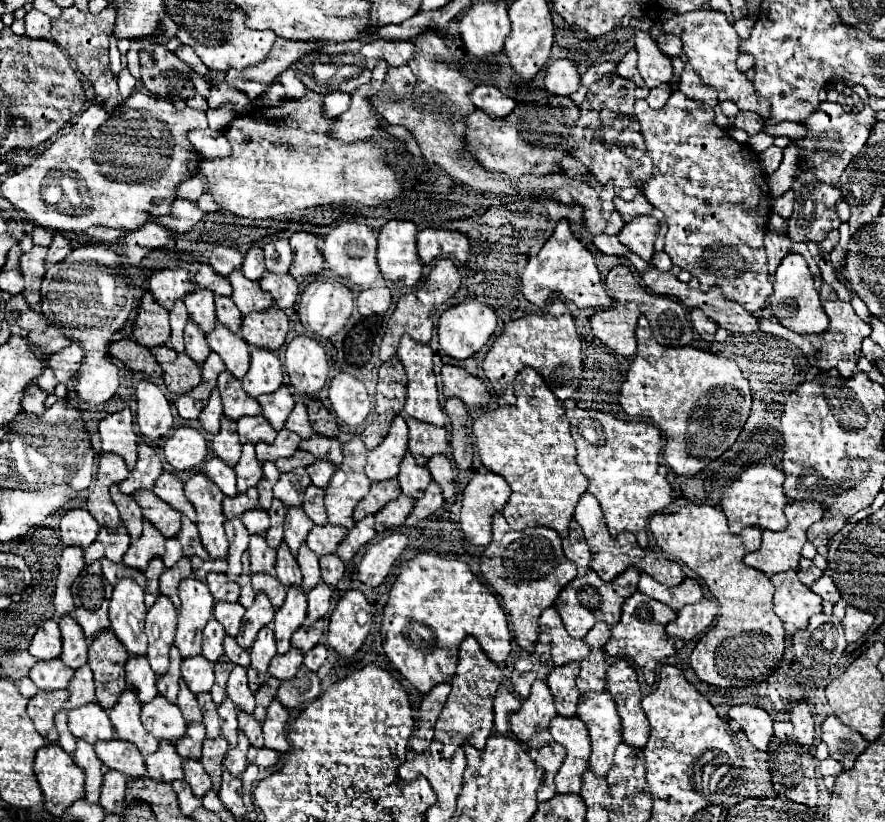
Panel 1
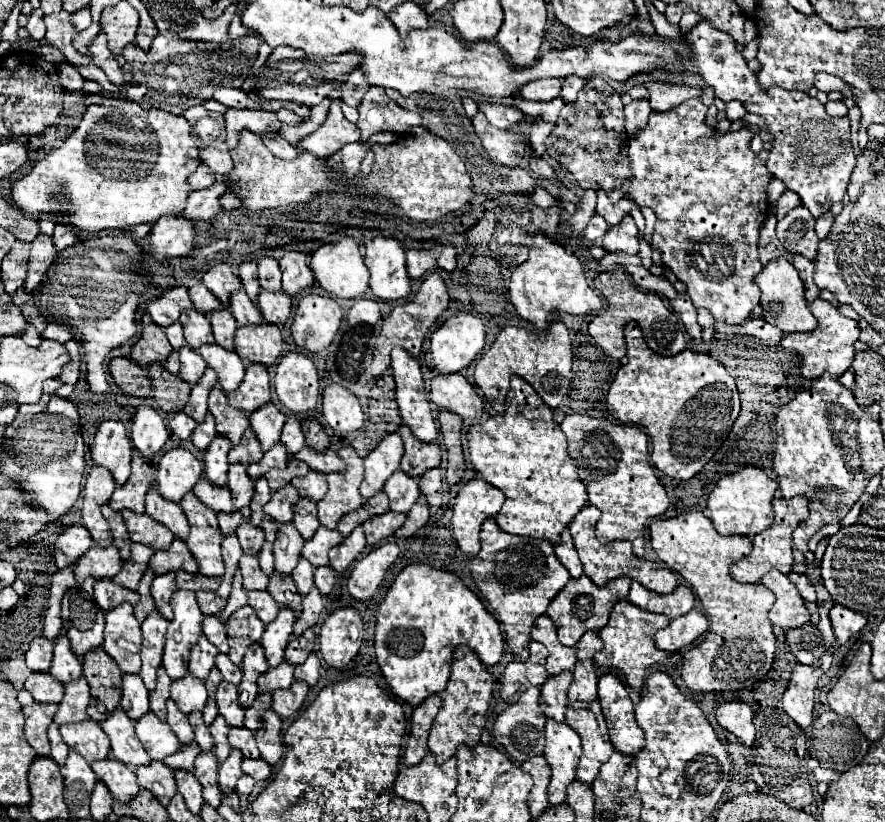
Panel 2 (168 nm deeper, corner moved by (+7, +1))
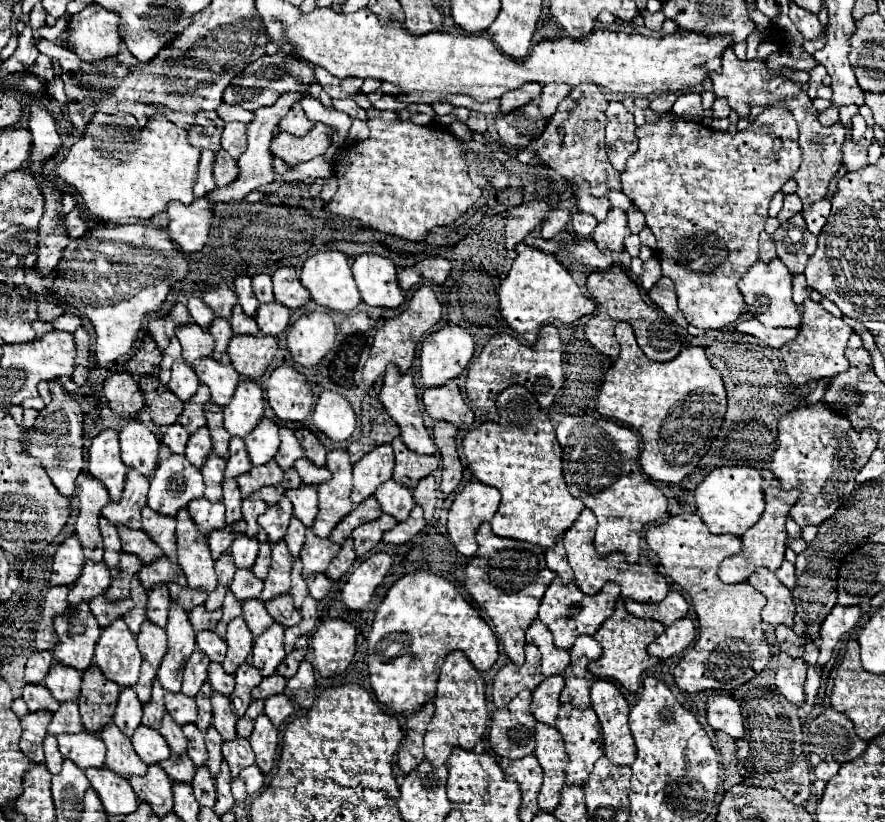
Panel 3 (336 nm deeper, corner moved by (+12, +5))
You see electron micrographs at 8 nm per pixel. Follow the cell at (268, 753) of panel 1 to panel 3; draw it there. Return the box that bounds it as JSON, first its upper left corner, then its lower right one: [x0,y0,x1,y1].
[239,764,263,794]

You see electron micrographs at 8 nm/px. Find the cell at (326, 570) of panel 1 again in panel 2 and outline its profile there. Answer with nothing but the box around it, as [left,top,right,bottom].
[314,566,336,594]

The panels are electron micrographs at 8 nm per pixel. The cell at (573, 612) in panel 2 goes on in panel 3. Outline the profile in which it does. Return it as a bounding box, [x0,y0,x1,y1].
[539,578,611,650]

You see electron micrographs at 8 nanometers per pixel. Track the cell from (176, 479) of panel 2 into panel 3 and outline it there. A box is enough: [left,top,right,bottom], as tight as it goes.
[147,454,203,516]

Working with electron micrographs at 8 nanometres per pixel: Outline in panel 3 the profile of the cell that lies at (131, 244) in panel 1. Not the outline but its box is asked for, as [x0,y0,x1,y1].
[167,198,211,252]

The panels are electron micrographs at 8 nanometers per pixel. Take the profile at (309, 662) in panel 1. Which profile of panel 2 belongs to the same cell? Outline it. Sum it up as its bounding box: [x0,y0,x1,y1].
[294,652,320,686]

